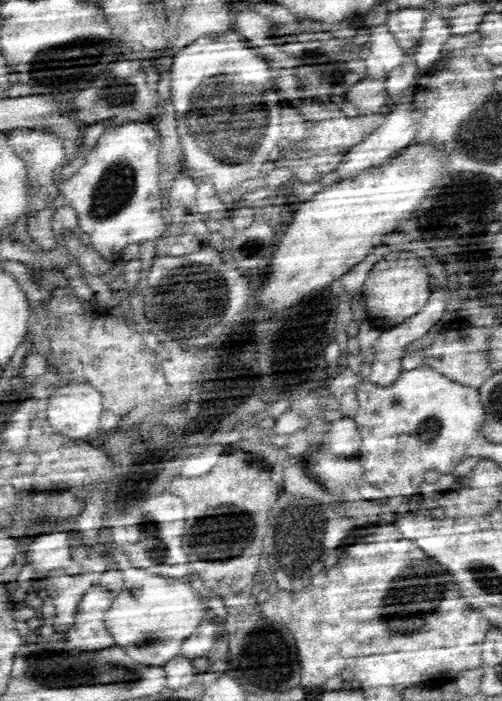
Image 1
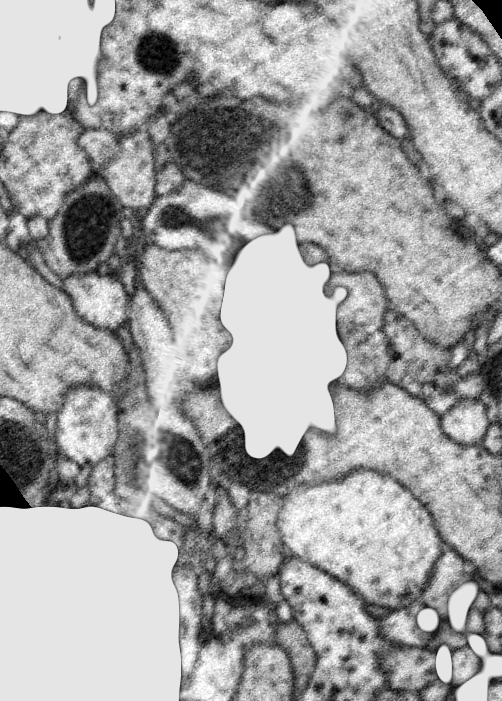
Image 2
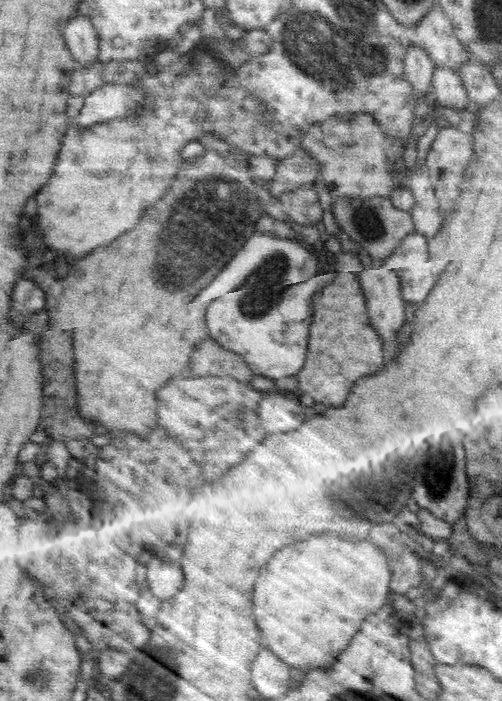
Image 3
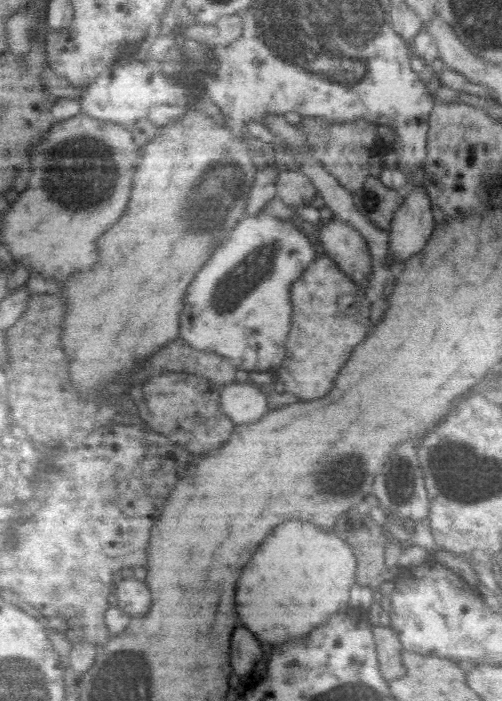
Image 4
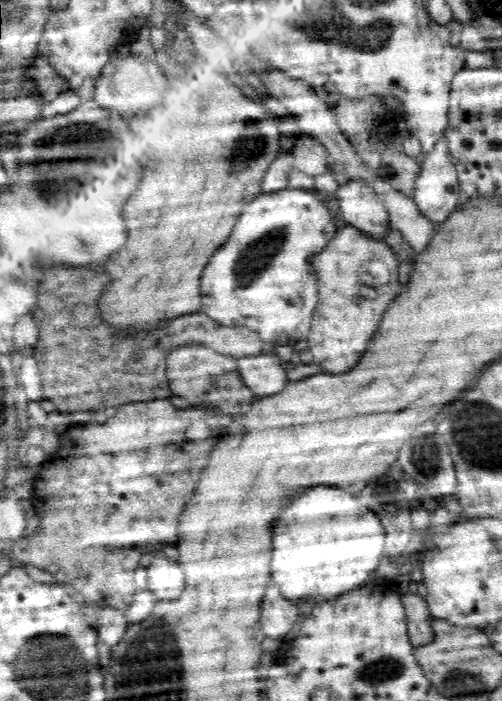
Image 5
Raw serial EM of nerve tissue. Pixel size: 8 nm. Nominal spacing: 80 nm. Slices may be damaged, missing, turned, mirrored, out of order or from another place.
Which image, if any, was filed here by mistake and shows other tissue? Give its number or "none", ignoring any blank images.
1

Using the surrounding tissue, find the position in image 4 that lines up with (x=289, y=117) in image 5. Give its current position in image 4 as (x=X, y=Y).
(x=269, y=148)

